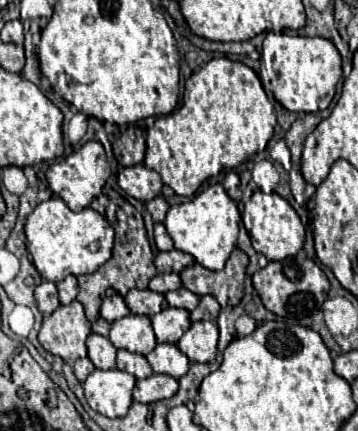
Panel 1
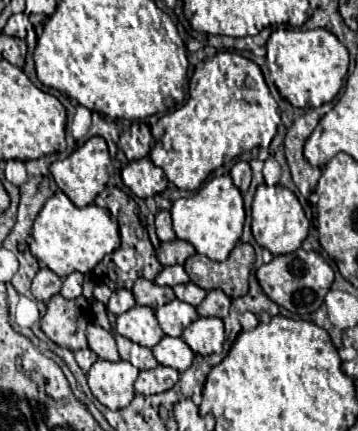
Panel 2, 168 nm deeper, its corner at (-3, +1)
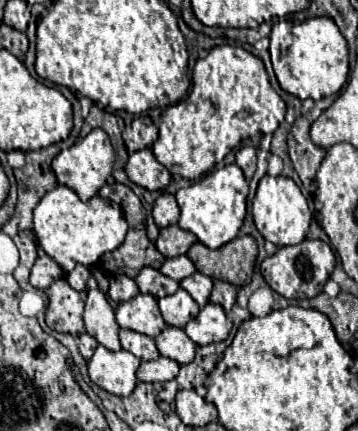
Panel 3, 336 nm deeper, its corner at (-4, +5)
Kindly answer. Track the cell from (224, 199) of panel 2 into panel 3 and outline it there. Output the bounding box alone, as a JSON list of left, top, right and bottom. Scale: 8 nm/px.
[177,164,249,248]

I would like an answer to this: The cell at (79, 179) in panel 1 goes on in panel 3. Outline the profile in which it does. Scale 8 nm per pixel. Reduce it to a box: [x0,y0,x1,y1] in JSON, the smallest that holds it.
[53,128,115,200]

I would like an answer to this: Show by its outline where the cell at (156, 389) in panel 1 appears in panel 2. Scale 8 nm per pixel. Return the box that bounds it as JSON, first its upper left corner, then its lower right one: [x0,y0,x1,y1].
[134,366,180,396]

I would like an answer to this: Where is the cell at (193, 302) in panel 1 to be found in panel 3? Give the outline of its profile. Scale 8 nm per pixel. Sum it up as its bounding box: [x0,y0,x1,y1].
[181,272,213,306]

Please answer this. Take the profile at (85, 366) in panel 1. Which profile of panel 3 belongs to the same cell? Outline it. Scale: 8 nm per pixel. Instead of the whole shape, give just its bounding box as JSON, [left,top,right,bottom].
[79,332,97,360]

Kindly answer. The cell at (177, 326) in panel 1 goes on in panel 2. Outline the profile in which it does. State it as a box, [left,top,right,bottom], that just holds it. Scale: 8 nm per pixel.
[156,300,198,336]

